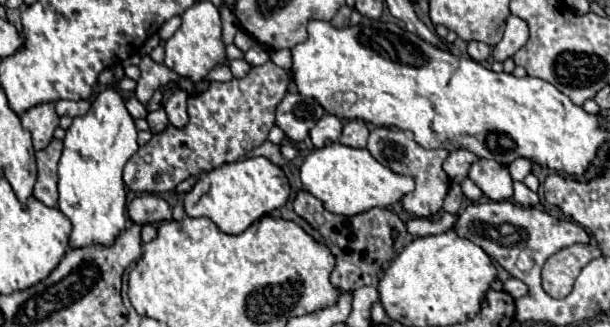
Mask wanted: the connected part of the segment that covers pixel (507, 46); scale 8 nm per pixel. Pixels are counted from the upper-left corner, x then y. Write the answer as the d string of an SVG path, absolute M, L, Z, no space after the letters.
M509 16L503 40L493 48L495 62L505 62L507 58L511 58L527 42L527 38L529 38L529 26L521 18Z

